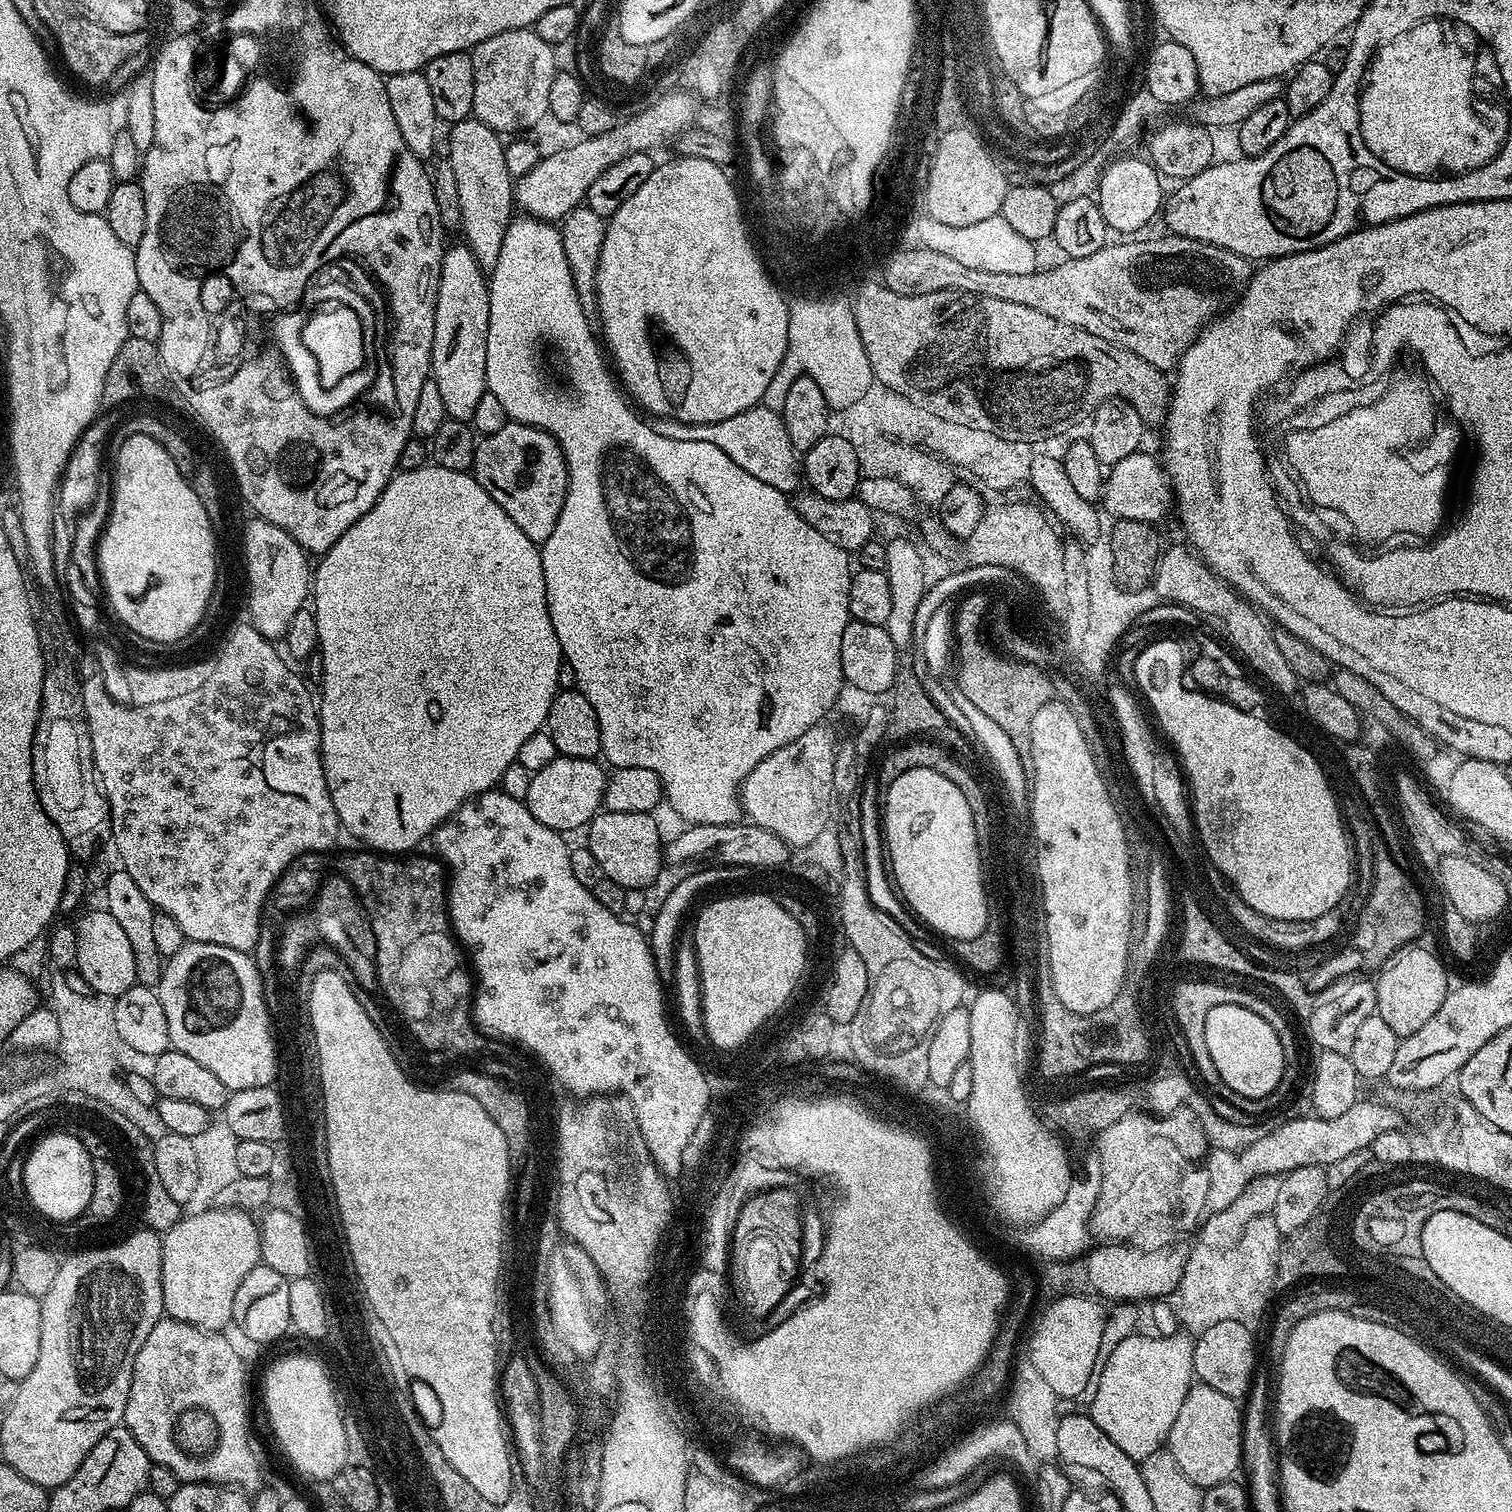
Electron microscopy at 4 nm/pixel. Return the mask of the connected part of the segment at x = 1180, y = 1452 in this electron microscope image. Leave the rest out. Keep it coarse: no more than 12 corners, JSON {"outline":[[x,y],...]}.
{"outline":[[1196,1382],[1167,1451],[1203,1490],[1242,1468],[1237,1401]]}

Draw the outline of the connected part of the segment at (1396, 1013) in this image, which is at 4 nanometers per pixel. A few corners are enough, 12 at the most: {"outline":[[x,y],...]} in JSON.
{"outline":[[1428,948],[1398,949],[1375,977],[1376,1015],[1401,1038],[1450,991]]}

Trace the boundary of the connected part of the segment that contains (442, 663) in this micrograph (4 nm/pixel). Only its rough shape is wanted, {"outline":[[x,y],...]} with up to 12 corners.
{"outline":[[397,471],[315,565],[343,831],[408,854],[547,725],[541,549]]}

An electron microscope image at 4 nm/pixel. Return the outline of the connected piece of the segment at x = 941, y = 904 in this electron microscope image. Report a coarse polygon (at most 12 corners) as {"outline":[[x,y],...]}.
{"outline":[[938,770],[882,796],[892,879],[933,933],[989,927],[972,807]]}

